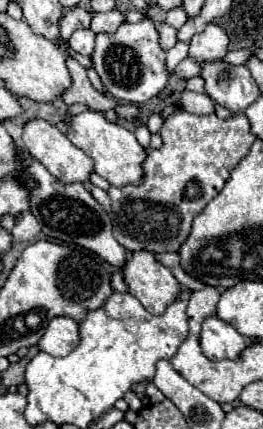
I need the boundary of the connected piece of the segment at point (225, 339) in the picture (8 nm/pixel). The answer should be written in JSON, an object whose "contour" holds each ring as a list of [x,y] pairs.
{"contour":[[[209,316],[201,330],[201,348],[209,360],[237,358],[247,346],[247,340],[227,322],[217,316]]]}

